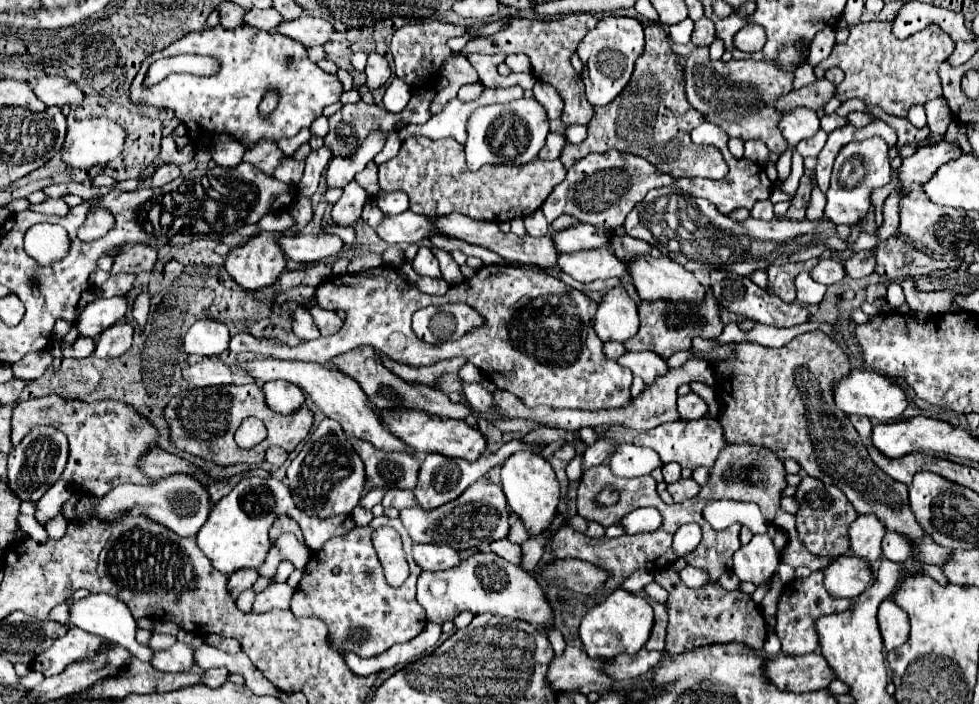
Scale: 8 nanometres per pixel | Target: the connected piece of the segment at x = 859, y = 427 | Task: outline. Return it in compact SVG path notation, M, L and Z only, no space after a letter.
M850 416L850 422L852 422L852 426L856 428L856 432L858 432L864 440L870 438L870 434L872 434L872 422L870 422L866 416Z

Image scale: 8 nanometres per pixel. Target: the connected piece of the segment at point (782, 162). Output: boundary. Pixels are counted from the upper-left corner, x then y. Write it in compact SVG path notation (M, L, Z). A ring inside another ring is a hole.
M792 148L784 150L776 162L776 168L778 168L778 178L786 180L788 174L790 174L790 160L792 160Z

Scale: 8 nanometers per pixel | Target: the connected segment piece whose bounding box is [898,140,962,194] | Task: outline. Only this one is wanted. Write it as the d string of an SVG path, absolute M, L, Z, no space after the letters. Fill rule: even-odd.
M946 140L918 148L910 158L904 158L904 162L898 170L902 194L908 192L910 182L916 182L916 184L926 182L926 178L930 178L942 164L952 162L960 156L962 156L960 146L954 142L946 142Z

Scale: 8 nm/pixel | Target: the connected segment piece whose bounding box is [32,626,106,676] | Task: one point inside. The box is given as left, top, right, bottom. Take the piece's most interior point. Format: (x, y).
(76, 645)

